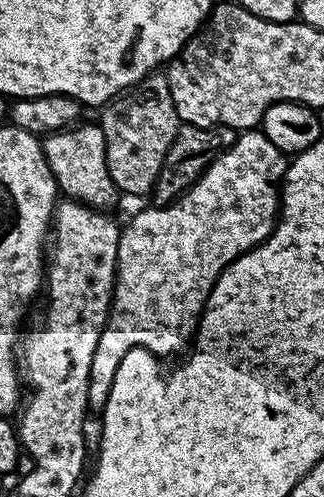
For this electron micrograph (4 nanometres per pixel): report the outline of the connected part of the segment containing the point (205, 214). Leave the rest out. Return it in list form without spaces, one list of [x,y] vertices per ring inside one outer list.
[[[243,130],[231,145],[207,165],[198,180],[173,204],[150,206],[139,212],[128,224],[122,225],[117,246],[115,289],[111,299],[111,313],[101,342],[93,353],[93,366],[89,366],[89,394],[87,403],[92,409],[102,409],[110,396],[113,378],[121,358],[134,348],[144,348],[157,357],[168,358],[174,352],[190,345],[199,331],[203,307],[217,278],[238,256],[262,244],[275,231],[281,211],[281,185],[287,172],[288,157],[261,130]]]

